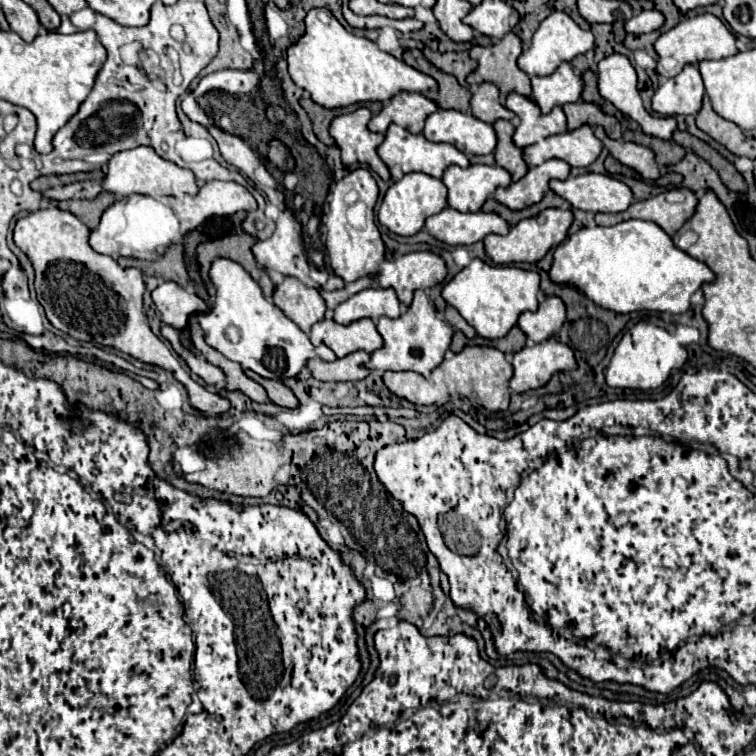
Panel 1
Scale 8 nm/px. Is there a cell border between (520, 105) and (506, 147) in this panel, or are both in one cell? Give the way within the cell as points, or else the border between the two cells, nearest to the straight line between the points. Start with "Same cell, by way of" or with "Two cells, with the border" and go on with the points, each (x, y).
Two cells, with the border (516, 124), (515, 132), (513, 135), (514, 144), (523, 149)

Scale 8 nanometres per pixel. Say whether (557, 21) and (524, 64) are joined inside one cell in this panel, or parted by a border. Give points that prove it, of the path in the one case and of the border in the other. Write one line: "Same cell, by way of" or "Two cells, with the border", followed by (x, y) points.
Same cell, by way of (548, 48)

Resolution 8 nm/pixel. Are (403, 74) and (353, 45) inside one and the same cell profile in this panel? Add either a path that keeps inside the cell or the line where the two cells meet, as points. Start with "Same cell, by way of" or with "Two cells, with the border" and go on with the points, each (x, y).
Same cell, by way of (375, 68)

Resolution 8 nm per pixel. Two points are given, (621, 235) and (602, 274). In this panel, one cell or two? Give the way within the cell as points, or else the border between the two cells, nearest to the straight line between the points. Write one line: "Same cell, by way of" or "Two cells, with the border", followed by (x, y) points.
Same cell, by way of (617, 255)

